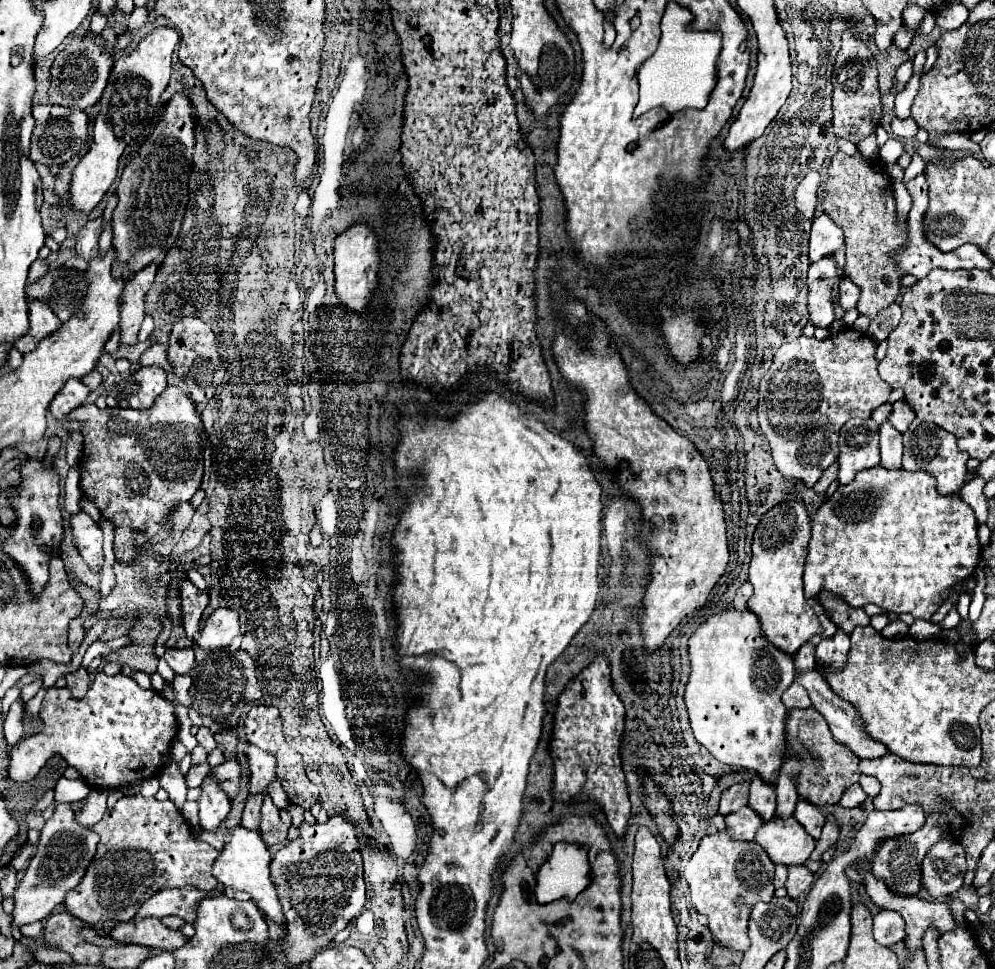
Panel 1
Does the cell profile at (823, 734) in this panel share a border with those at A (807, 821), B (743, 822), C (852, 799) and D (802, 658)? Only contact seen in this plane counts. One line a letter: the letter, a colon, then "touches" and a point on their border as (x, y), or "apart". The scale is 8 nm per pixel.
A: touches (811, 803)
B: apart
C: touches (845, 790)
D: apart

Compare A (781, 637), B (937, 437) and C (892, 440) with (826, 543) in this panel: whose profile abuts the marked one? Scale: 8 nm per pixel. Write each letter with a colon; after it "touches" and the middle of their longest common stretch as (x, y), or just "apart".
A: touches (804, 565)
B: touches (933, 479)
C: touches (889, 468)

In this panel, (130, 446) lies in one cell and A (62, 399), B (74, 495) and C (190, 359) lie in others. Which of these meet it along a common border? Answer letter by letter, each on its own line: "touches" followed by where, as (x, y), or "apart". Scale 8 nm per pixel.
A: touches (73, 420)
B: touches (78, 480)
C: touches (193, 401)

